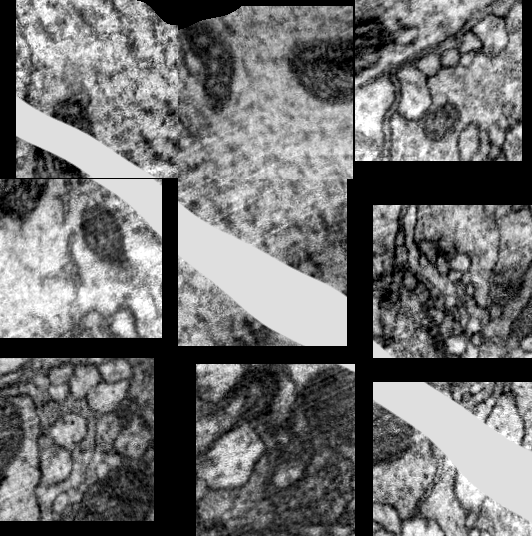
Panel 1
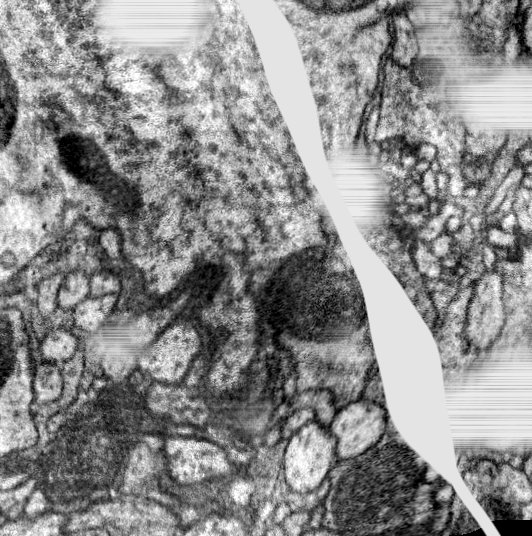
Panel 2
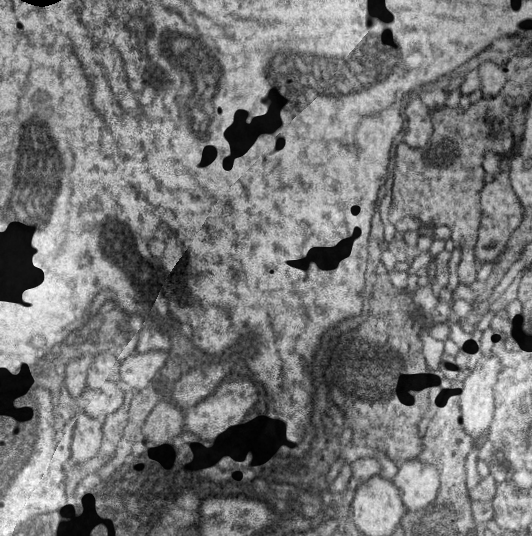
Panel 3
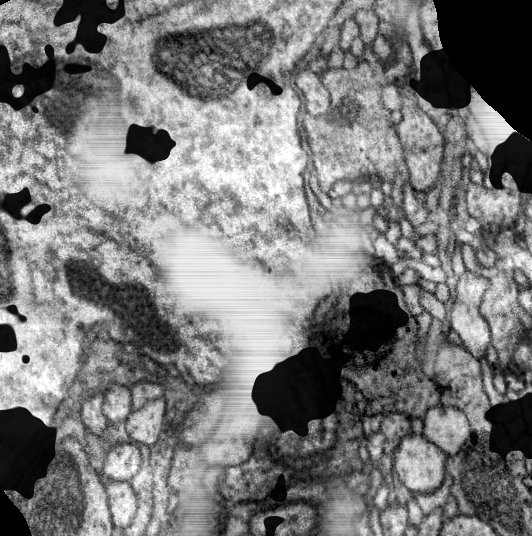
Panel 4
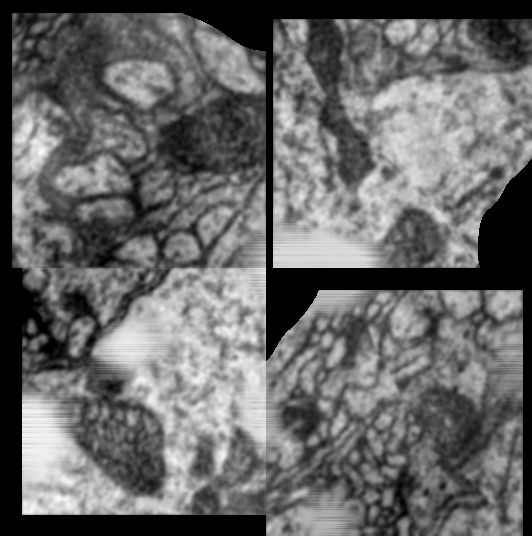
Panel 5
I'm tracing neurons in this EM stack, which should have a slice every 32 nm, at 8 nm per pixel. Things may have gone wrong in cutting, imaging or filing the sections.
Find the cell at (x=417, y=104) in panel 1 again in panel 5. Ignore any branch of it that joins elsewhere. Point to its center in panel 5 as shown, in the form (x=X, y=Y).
(x=82, y=329)

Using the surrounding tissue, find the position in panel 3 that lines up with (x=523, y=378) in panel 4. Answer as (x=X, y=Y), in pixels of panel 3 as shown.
(x=506, y=468)

